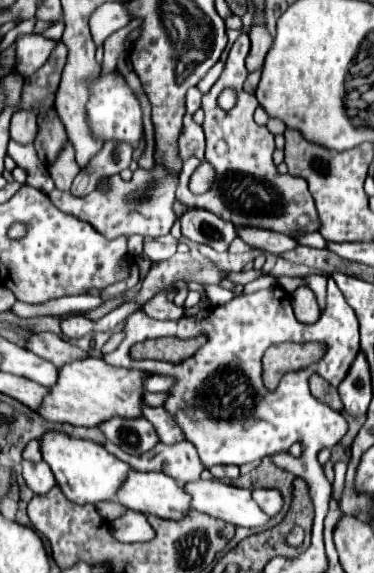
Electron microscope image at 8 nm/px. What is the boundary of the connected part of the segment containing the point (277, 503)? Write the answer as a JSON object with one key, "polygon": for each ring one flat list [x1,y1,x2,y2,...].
{"polygon":[[254,489,252,499,258,503,258,507,268,513,270,517,276,515,282,509,282,495,278,491,268,491,268,489]]}

